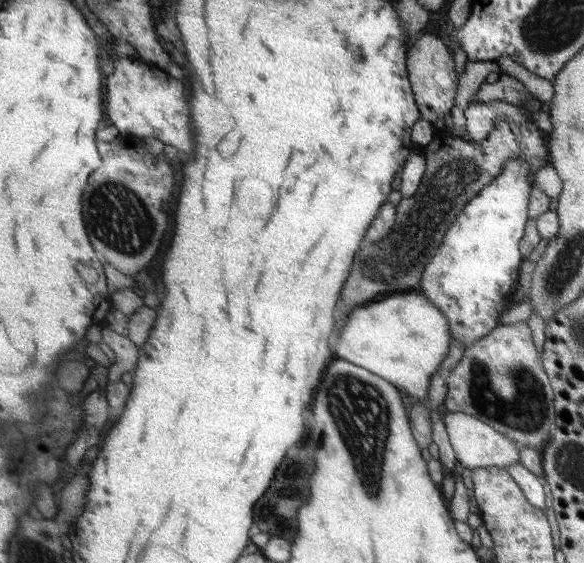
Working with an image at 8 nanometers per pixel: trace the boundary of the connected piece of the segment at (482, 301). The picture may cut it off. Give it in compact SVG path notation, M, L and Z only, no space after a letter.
M510 159L502 167L502 172L482 189L480 194L469 201L469 205L466 205L457 222L445 235L437 255L434 255L433 261L426 266L419 291L428 296L445 313L453 339L460 341L464 349L496 329L500 315L508 307L510 283L512 289L518 285L518 269L521 269L522 263L518 243L524 238L525 227L530 219L529 204L534 185L533 177L530 176L530 163L526 159Z

